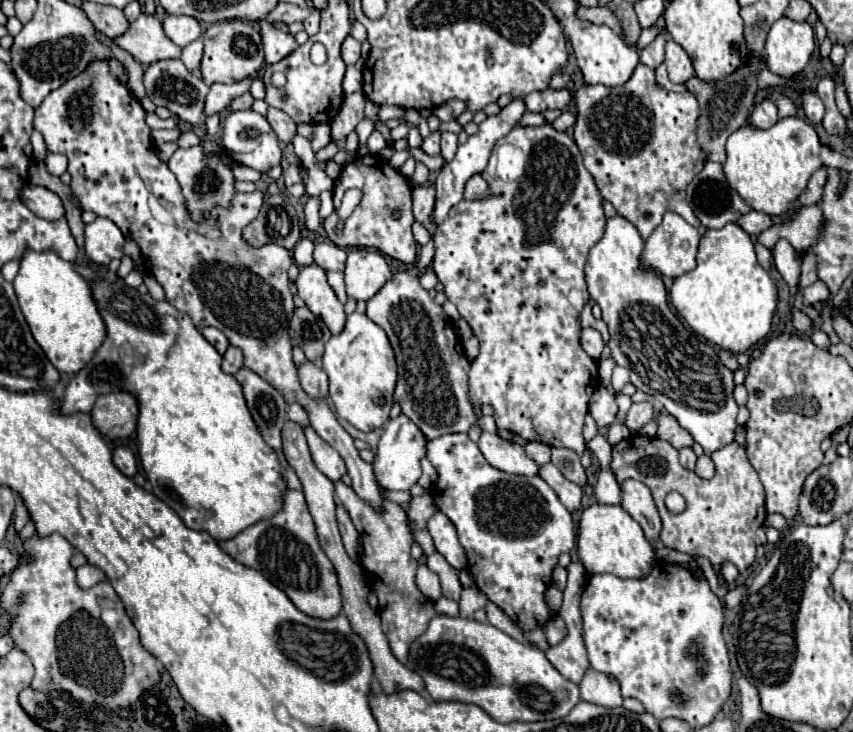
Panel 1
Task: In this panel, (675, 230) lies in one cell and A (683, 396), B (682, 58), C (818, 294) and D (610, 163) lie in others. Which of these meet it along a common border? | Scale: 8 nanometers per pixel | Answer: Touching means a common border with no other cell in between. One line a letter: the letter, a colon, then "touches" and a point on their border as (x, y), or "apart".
A: touches (645, 264)
B: apart
C: apart
D: touches (676, 214)

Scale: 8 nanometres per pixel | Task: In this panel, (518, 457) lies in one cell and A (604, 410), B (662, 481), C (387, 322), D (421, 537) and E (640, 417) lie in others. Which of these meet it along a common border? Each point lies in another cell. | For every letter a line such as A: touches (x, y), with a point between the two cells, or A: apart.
A: apart
B: apart
C: touches (489, 432)
D: apart
E: apart

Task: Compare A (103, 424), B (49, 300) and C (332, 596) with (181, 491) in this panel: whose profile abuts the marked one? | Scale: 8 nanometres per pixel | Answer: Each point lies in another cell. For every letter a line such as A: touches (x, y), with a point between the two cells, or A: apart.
A: touches (121, 391)
B: touches (103, 323)
C: touches (258, 520)

